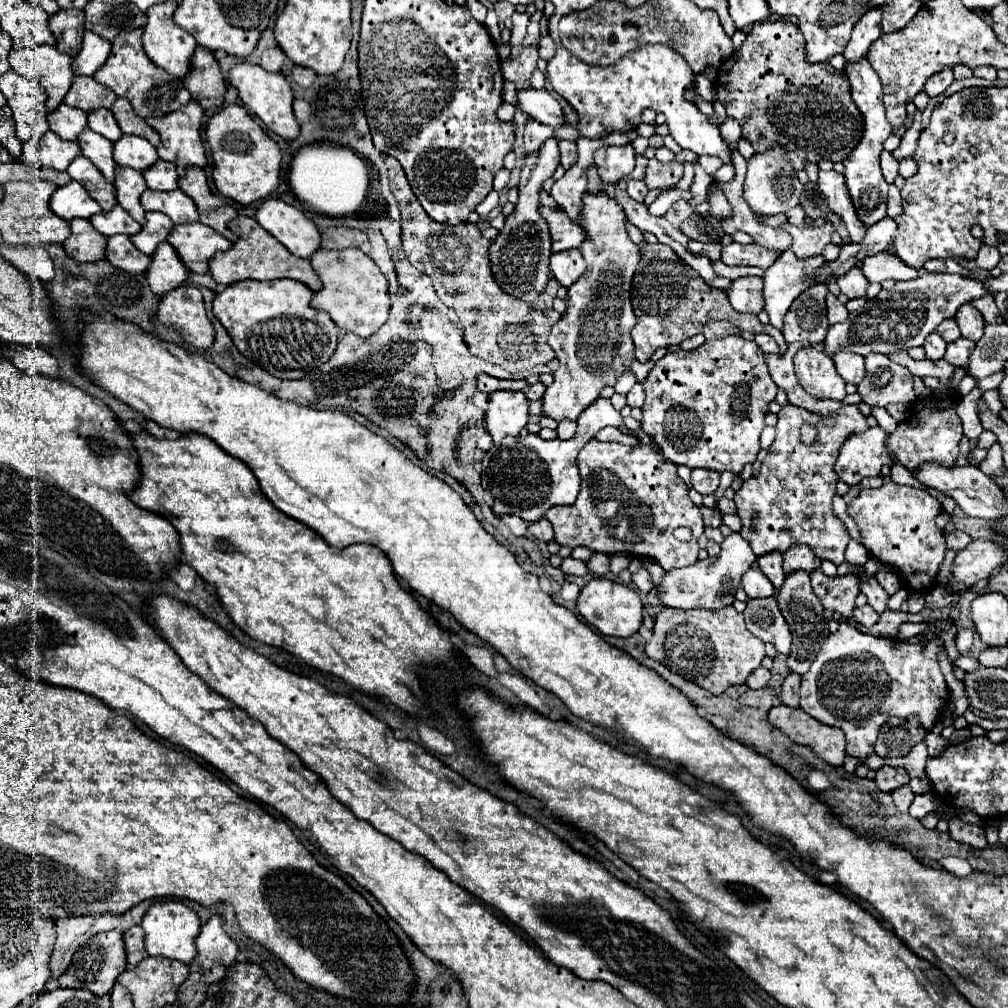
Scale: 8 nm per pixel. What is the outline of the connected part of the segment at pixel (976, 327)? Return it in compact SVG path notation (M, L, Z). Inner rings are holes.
M970 302L964 304L958 310L954 320L960 326L960 332L962 332L964 338L968 338L972 342L978 342L982 338L982 334L984 334L984 318L982 318L982 314L978 314L974 310L974 306Z

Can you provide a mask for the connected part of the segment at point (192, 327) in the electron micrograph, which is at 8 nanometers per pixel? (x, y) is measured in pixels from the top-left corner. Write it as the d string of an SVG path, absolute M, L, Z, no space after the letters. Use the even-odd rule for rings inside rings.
M180 286L164 294L158 306L158 320L164 326L172 326L184 342L198 350L214 344L214 326L206 316L202 292L194 286Z

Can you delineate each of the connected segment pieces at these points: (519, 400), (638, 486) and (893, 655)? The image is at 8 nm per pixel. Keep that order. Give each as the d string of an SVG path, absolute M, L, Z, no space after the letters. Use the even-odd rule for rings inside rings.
M492 392L488 396L488 408L484 412L486 432L494 444L500 444L504 436L518 436L528 424L528 400L524 392Z
M592 438L578 454L578 468L582 476L582 490L578 494L576 504L572 506L552 506L546 512L546 518L550 520L554 532L556 532L556 542L562 546L586 546L592 552L602 552L602 554L632 554L632 556L644 556L656 560L666 572L672 568L682 568L690 566L698 560L698 538L704 532L704 522L700 508L688 498L688 490L684 480L676 472L676 464L672 462L662 462L660 454L654 452L648 446L638 446L630 448L620 442L600 442ZM618 518L624 520L626 530L608 530L610 522ZM678 526L686 526L692 530L692 538L688 542L680 542L674 538L674 530Z
M842 622L838 632L826 638L810 670L802 674L800 708L812 718L840 728L846 734L846 752L862 762L874 754L876 736L888 718L916 714L926 730L940 720L950 698L936 660L942 648L940 638L932 638L926 646L906 644L896 638L860 634Z

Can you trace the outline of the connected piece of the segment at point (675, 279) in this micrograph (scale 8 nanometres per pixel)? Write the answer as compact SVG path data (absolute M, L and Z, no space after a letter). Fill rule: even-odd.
M646 244L642 246L642 262L640 272L634 276L634 294L632 294L632 306L638 324L632 328L632 340L636 346L636 358L640 362L650 360L650 356L656 352L656 348L666 348L672 344L680 344L686 338L692 338L702 332L704 324L708 320L728 320L740 330L750 330L754 334L770 334L780 342L780 332L770 326L762 324L758 316L754 314L738 314L730 308L730 302L722 290L706 286L706 282L676 254L672 248L664 244ZM642 286L642 290L638 290Z

